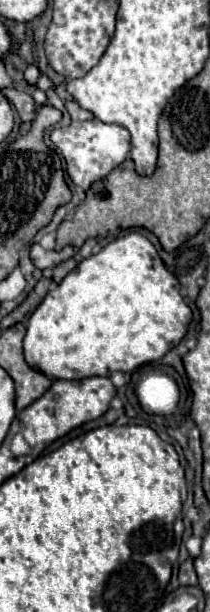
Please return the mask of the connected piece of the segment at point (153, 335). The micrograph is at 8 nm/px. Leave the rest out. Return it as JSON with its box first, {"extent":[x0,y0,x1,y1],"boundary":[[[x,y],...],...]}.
{"extent":[23,232,191,380],"boundary":[[[129,232],[109,242],[99,254],[83,260],[57,284],[37,306],[27,322],[23,340],[25,362],[57,380],[81,380],[89,376],[111,376],[113,372],[133,372],[137,366],[163,358],[187,332],[191,308],[181,296],[179,280],[165,268],[155,246],[139,232]]]}

